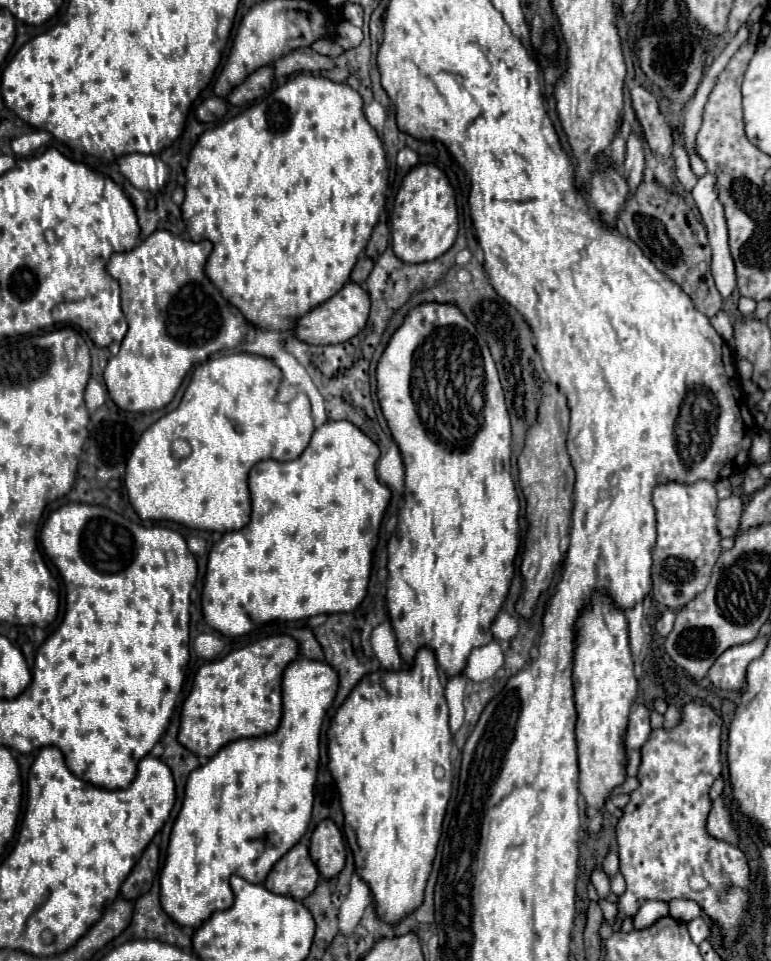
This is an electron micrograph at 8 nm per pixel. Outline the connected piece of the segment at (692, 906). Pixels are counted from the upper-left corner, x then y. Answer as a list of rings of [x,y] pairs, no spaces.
[[[674,899],[670,901],[670,915],[678,921],[692,921],[696,919],[698,915],[702,913],[702,907],[696,903],[696,901],[690,901],[690,899]]]

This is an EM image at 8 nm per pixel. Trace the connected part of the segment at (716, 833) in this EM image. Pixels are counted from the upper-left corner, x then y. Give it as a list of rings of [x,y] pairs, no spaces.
[[[718,797],[710,809],[708,821],[706,821],[706,831],[710,833],[710,837],[720,839],[720,841],[728,841],[728,843],[738,843],[738,831],[732,823],[730,811],[726,809],[726,801],[724,797]]]

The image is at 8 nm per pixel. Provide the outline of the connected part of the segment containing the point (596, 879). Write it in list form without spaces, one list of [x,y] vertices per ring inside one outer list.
[[[596,869],[596,871],[592,873],[592,885],[596,887],[596,893],[598,893],[600,897],[606,897],[606,895],[610,893],[610,879],[606,877],[606,873],[604,873],[602,869]]]

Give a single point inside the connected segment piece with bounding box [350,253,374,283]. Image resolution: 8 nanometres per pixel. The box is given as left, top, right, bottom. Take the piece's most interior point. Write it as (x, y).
(364, 266)

